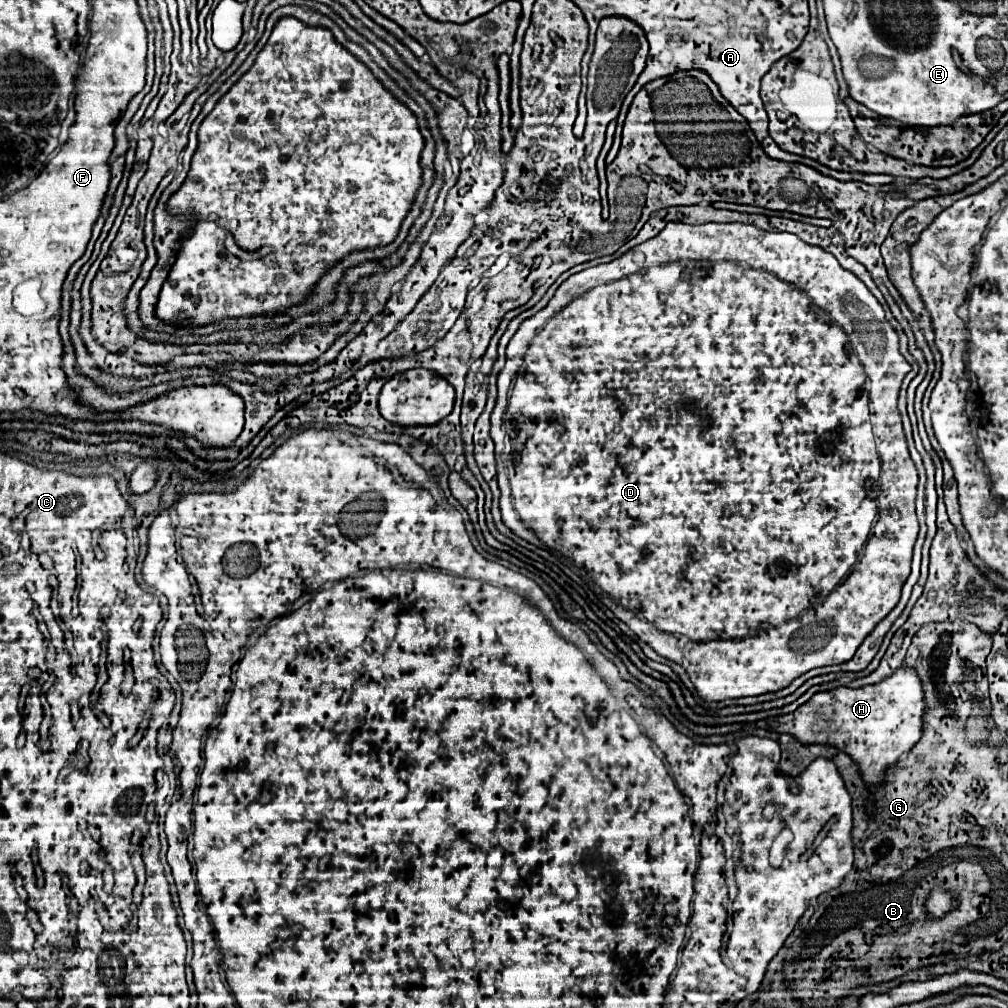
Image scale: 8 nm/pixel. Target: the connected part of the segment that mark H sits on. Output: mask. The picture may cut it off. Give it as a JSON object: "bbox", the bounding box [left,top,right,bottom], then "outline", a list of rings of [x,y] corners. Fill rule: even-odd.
{"bbox":[773,665,927,789],"outline":[[[901,665],[891,677],[885,677],[883,681],[879,681],[875,685],[865,685],[861,689],[837,687],[833,691],[815,693],[797,711],[777,717],[773,731],[777,731],[777,733],[791,733],[797,741],[803,741],[805,745],[821,743],[821,745],[837,747],[839,751],[847,753],[859,765],[861,777],[863,777],[867,789],[871,789],[871,785],[875,785],[875,787],[881,785],[883,777],[885,777],[885,769],[895,765],[899,761],[899,757],[903,753],[909,753],[913,749],[913,745],[921,739],[925,711],[927,711],[927,705],[923,701],[923,685],[921,685],[919,675],[915,673],[913,667]]]}

